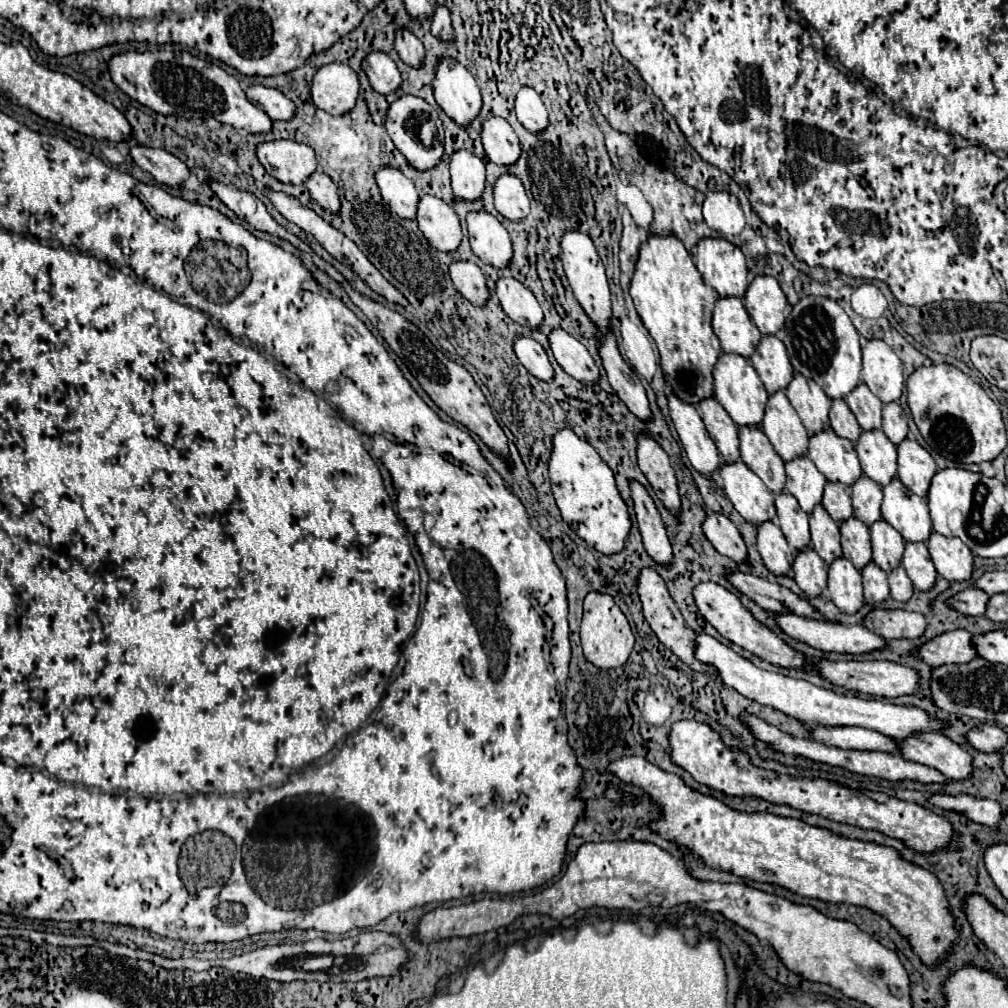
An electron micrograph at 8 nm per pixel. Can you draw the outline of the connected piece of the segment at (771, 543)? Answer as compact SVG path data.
M771 522L771 524L761 524L757 532L759 532L757 550L767 570L775 576L789 576L795 560L795 552L787 544L781 528L775 522Z

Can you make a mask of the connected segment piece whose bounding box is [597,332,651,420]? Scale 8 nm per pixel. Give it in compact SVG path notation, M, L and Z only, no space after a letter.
M597 332L599 356L603 360L603 368L607 372L609 384L617 392L617 396L625 402L625 406L641 420L649 420L651 410L645 396L645 388L639 382L637 374L631 366L621 358L613 332Z

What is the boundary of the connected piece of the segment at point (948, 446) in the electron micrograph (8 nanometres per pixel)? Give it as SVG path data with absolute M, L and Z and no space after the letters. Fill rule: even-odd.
M951 364L917 368L907 380L907 404L929 448L955 464L995 460L1007 446L1001 410L967 374Z

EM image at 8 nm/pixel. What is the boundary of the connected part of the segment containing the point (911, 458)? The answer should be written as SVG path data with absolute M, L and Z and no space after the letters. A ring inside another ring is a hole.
M903 440L897 446L899 454L899 480L917 496L927 496L931 478L937 472L937 464L931 454L919 446L915 440Z

